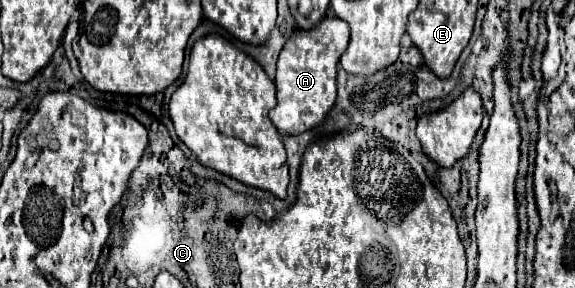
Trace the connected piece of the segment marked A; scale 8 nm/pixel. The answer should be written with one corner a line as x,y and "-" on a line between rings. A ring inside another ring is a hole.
325,16
317,28
295,30
285,42
277,60
277,106
271,110
271,122
279,132
301,134
317,126
335,102
337,62
349,42
349,24
337,16

